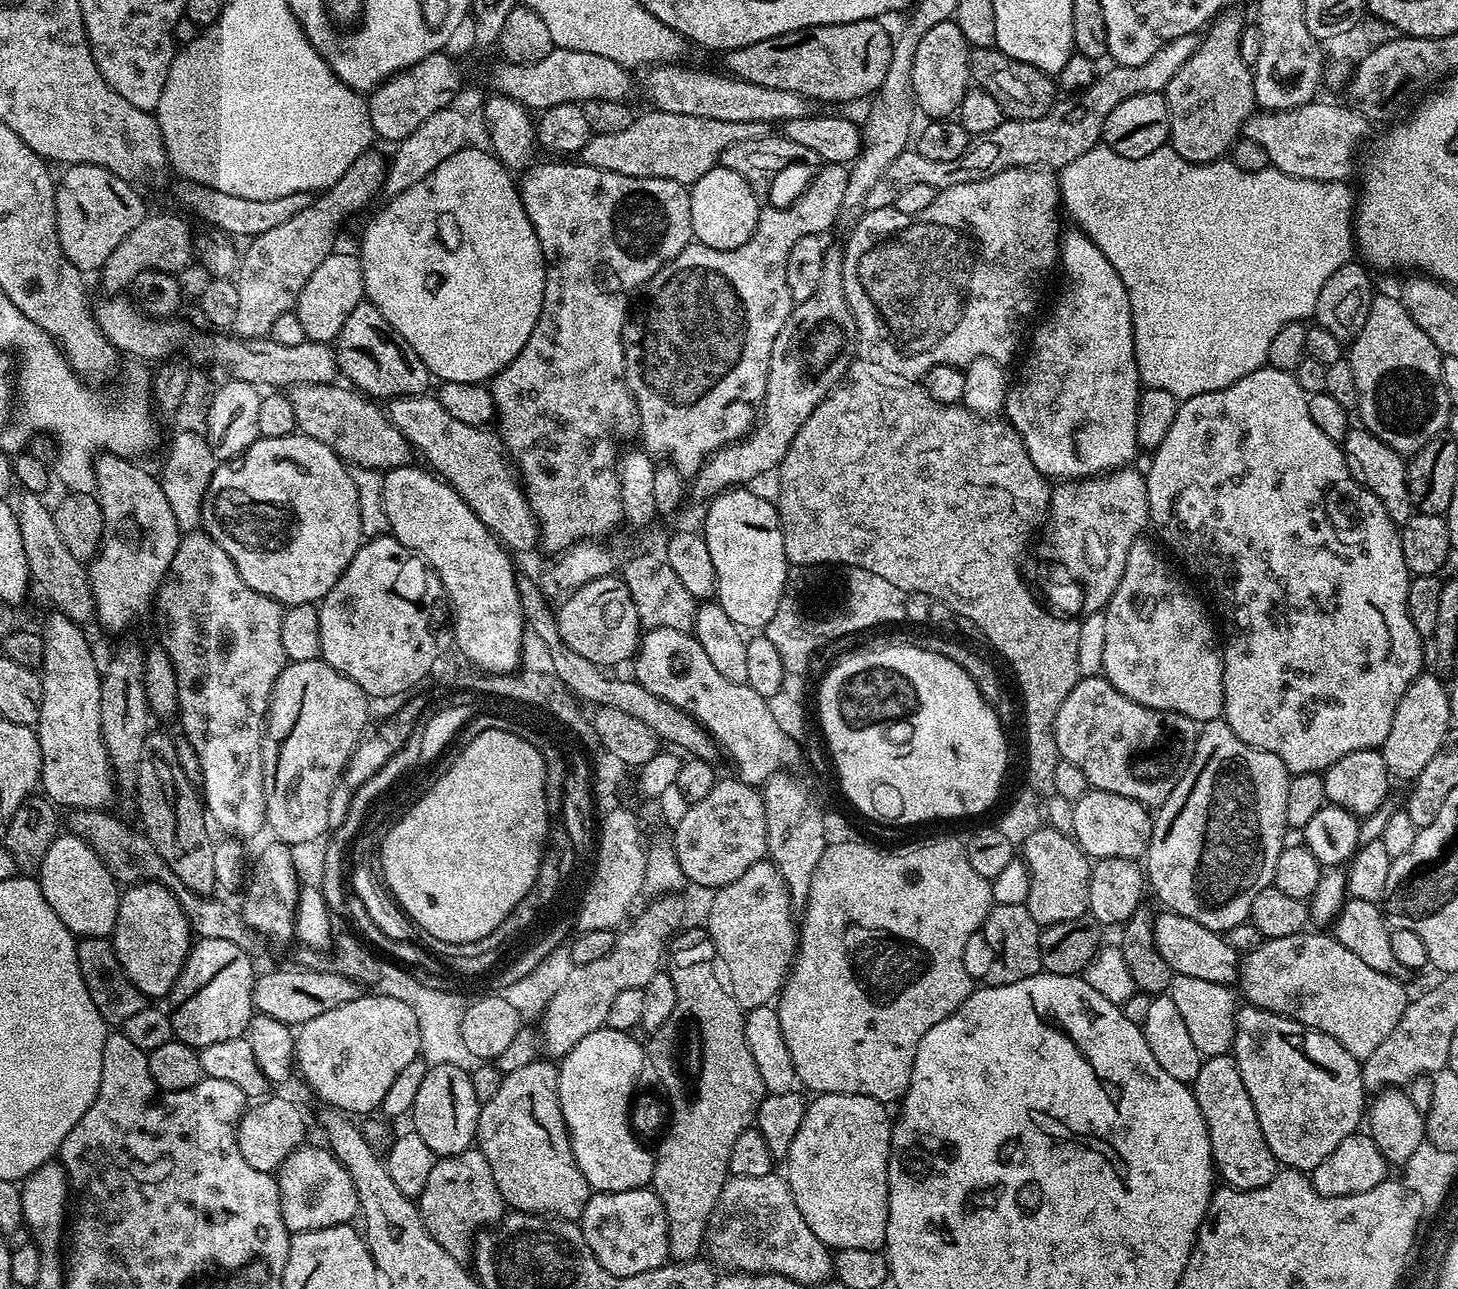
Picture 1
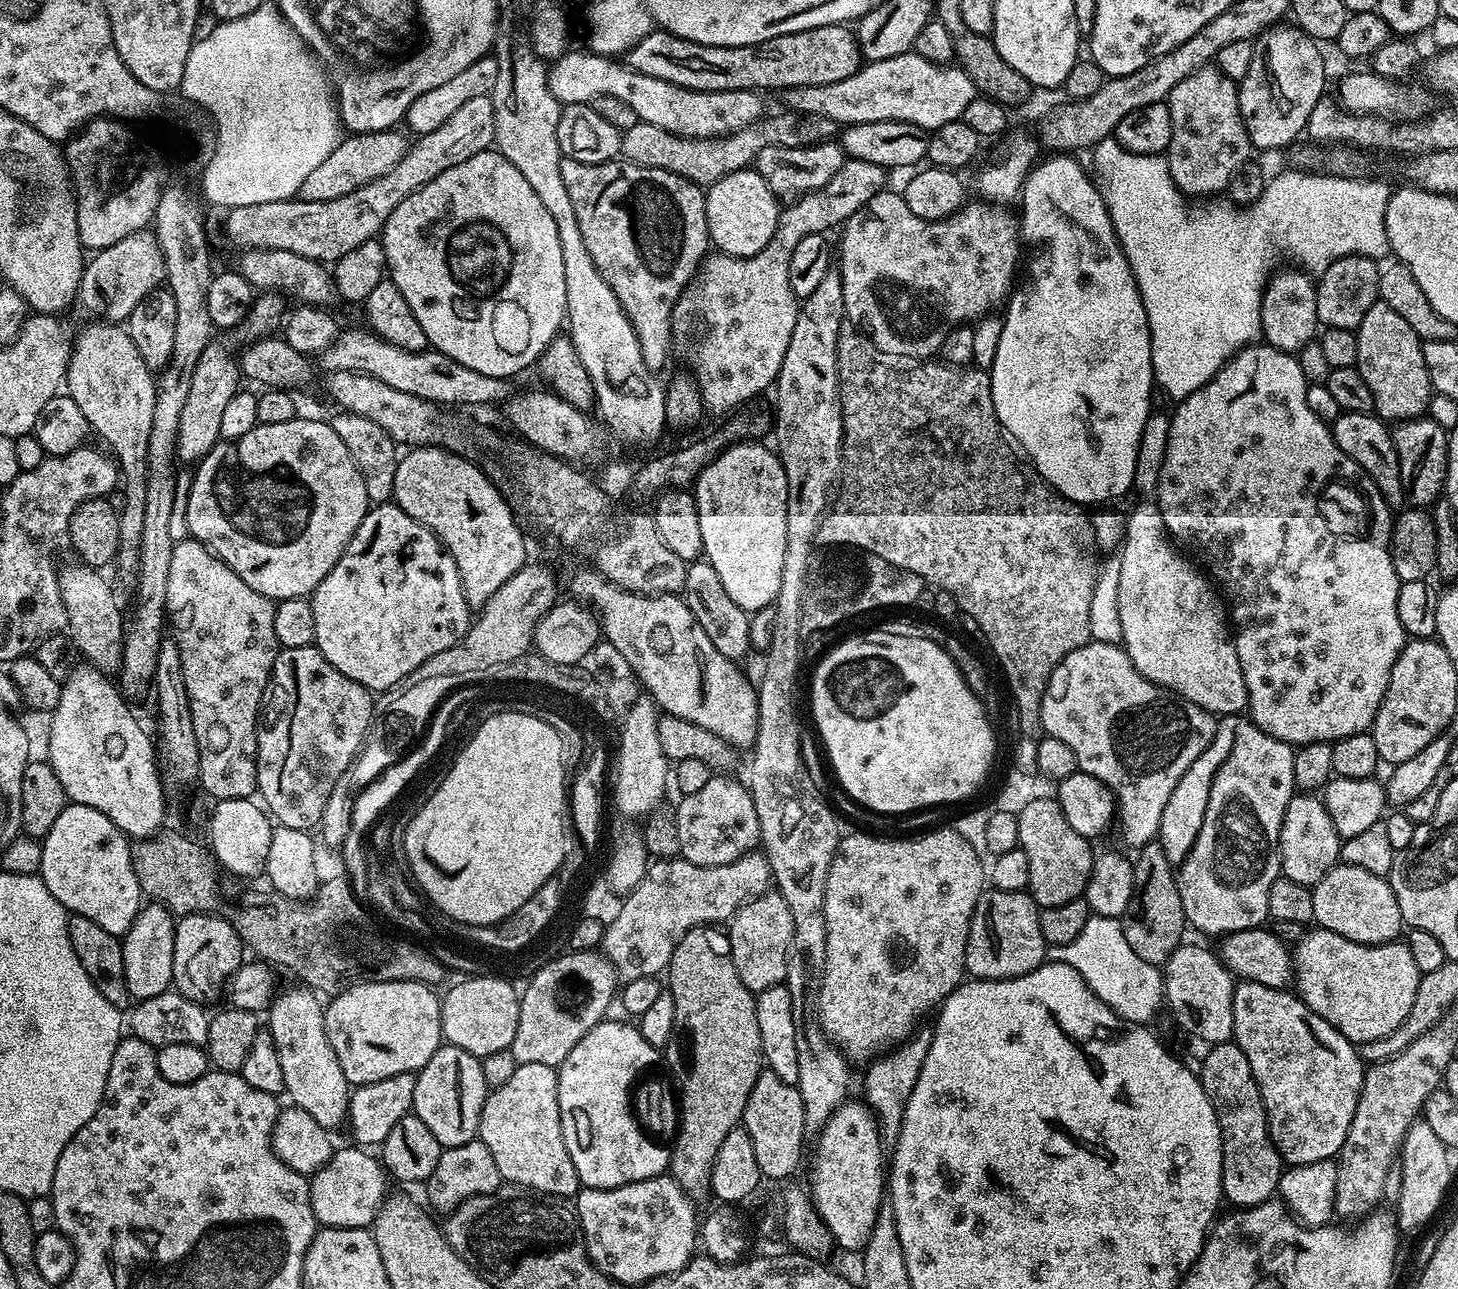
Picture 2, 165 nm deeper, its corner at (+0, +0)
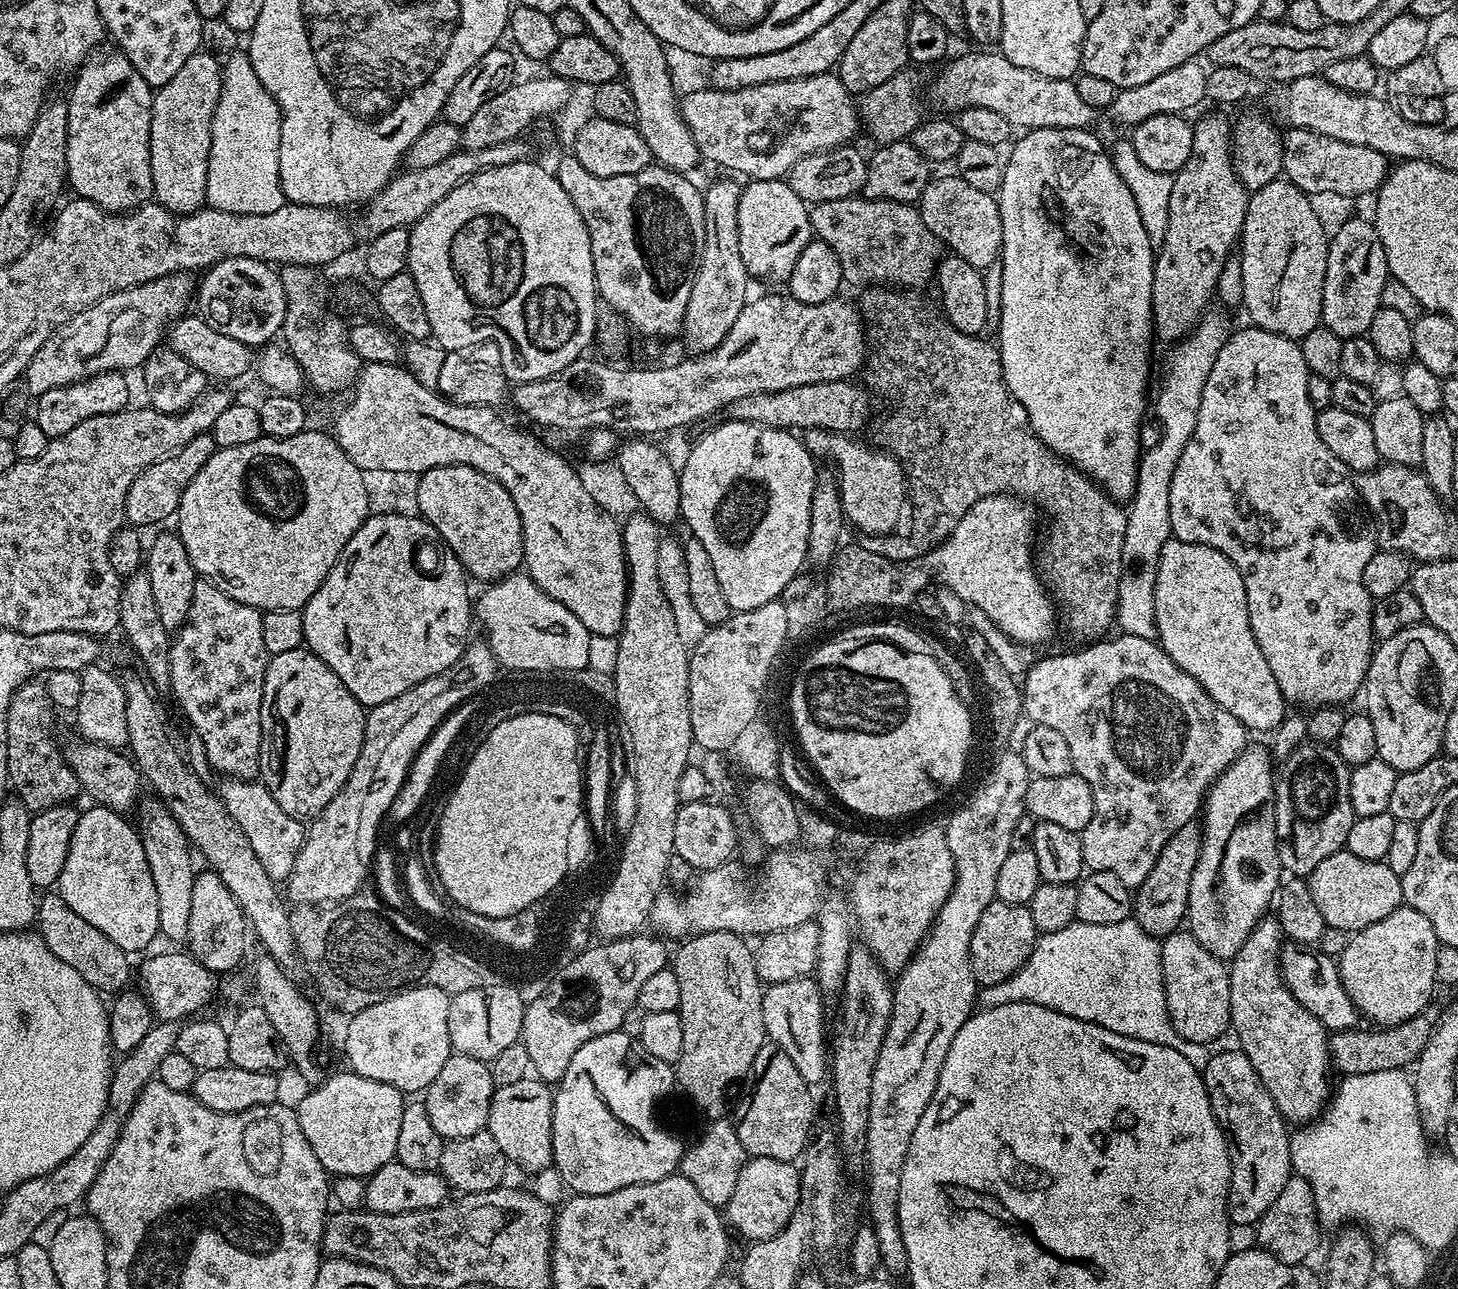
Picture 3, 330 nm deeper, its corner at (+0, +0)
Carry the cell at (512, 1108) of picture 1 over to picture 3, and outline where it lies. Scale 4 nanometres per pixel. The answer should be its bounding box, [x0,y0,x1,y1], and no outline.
[486,1078,553,1172]

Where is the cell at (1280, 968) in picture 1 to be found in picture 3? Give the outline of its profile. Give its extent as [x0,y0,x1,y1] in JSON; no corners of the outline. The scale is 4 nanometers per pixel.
[1338,906,1440,1026]

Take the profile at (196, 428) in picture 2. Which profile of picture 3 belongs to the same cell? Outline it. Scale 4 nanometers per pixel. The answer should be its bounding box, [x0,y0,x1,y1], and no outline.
[124,434,217,526]

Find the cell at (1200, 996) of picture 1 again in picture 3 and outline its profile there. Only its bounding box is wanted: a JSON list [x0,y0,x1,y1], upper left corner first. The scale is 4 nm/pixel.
[1160,930,1232,1045]

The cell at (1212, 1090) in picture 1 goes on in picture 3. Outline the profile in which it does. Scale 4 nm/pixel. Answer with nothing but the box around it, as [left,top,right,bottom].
[1202,1046,1294,1226]

